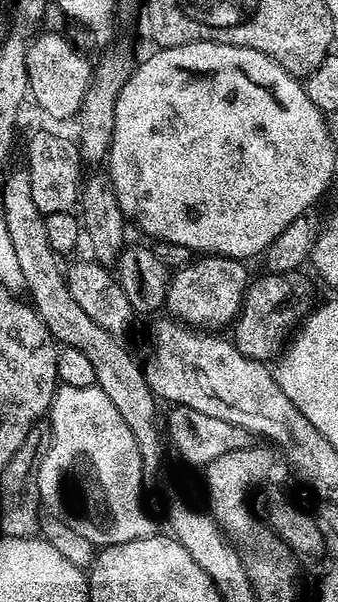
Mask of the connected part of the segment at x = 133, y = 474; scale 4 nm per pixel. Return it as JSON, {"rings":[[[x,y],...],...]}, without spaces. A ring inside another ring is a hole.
{"rings":[[[59,385],[54,401],[50,403],[49,422],[48,450],[50,446],[50,454],[58,458],[58,462],[44,467],[40,472],[37,471],[38,494],[42,497],[43,504],[72,533],[79,534],[86,542],[91,542],[94,548],[155,537],[154,522],[150,519],[149,512],[142,507],[144,483],[140,449],[137,447],[136,437],[124,422],[124,416],[116,412],[112,400],[108,400],[108,396],[104,396],[104,392],[99,390],[97,385],[80,388]]]}

